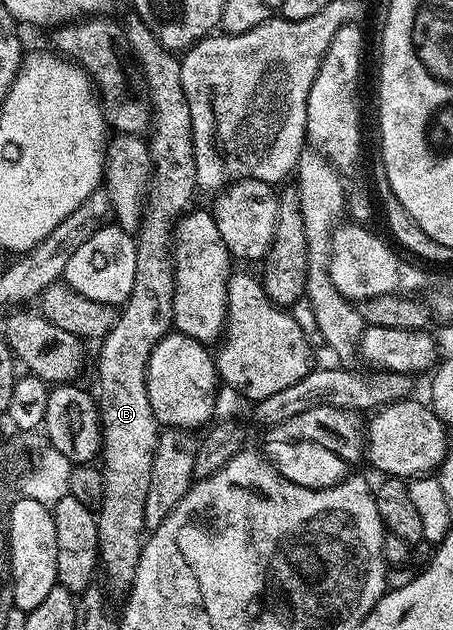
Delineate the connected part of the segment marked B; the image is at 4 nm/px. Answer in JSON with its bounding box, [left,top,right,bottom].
[96,20,199,592]

